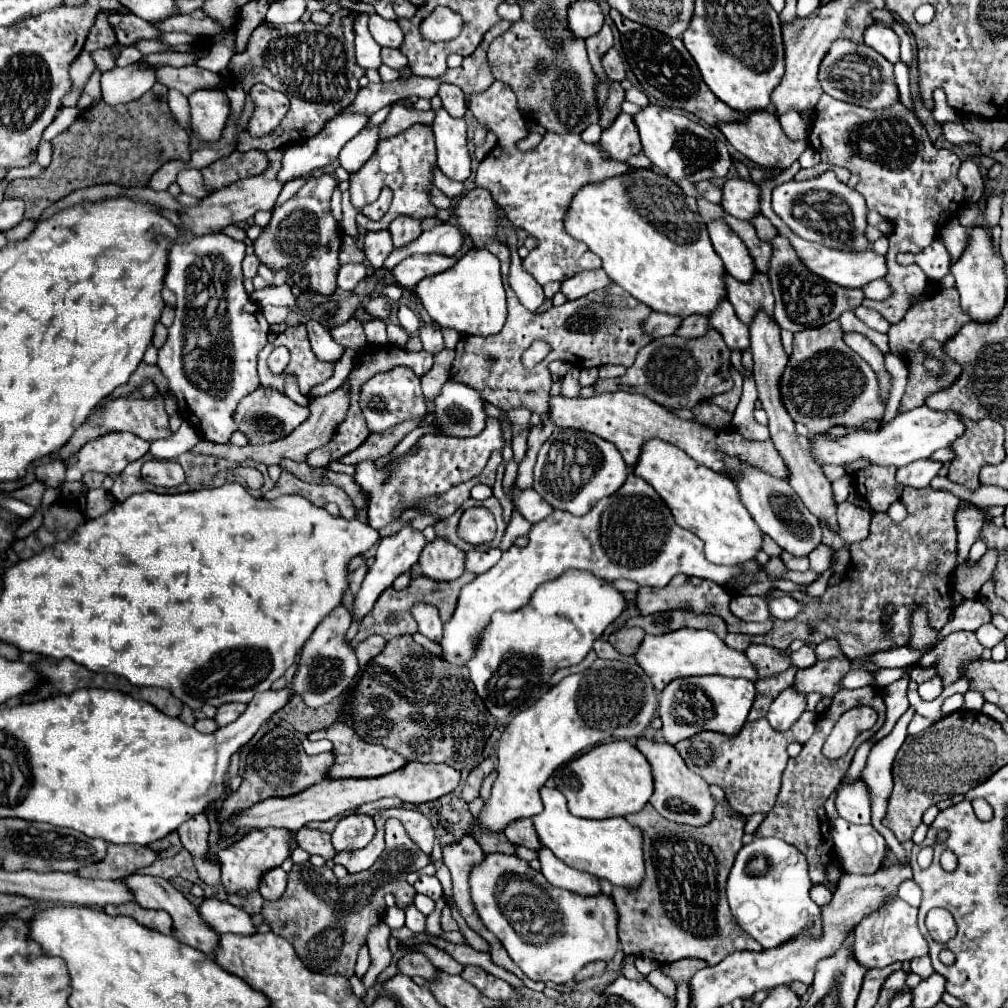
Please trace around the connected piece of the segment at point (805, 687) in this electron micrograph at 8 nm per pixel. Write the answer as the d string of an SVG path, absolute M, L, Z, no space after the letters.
M845 655L833 657L829 661L817 661L813 667L801 669L795 677L795 687L801 693L821 693L823 697L833 697L841 689L841 679L849 673L851 661Z

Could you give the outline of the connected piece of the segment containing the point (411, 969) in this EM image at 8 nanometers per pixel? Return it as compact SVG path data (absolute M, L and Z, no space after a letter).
M407 953L401 961L399 961L399 971L407 977L423 977L427 983L437 979L437 967L423 955L423 953Z

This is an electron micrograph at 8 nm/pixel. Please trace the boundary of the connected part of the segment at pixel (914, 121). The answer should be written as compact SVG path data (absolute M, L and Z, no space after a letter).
M823 93L815 107L807 139L819 151L823 163L845 167L849 173L859 175L855 191L865 197L867 209L875 209L891 221L893 237L889 237L889 253L885 255L889 267L885 279L893 287L893 295L885 301L865 299L863 305L879 311L889 323L899 323L929 279L919 265L905 267L897 263L897 253L919 253L925 249L941 225L953 219L955 209L965 203L965 191L957 179L961 161L955 159L955 153L937 149L929 139L923 139L919 119L901 103L871 111Z

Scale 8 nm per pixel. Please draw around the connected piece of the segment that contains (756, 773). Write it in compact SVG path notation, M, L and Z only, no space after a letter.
M805 711L787 731L775 731L763 717L757 721L747 721L741 733L733 737L715 731L701 731L691 739L679 741L675 749L693 773L701 775L711 785L719 785L725 791L729 805L737 813L751 817L753 813L769 813L773 809L781 785L781 773L789 761L787 745L793 741L807 742L815 731L815 719L815 713Z

